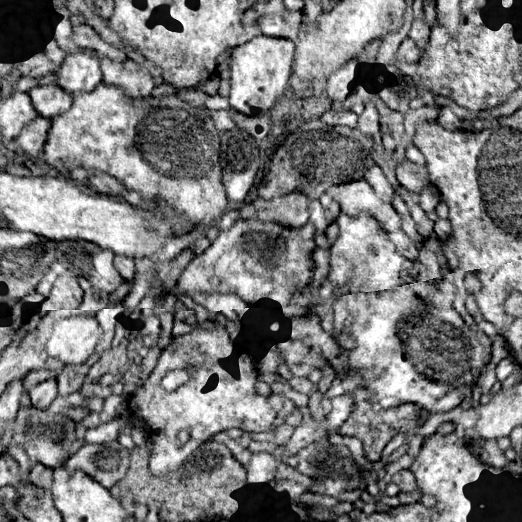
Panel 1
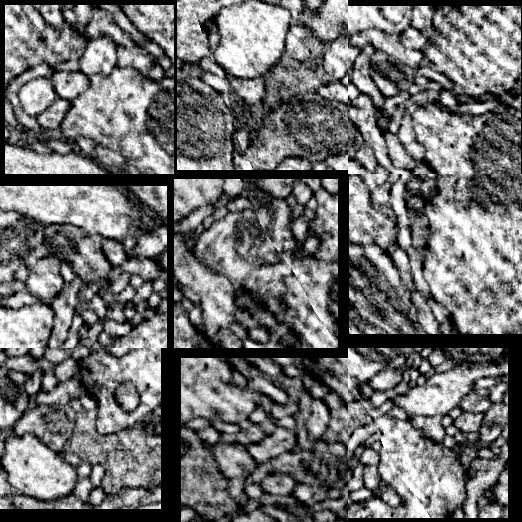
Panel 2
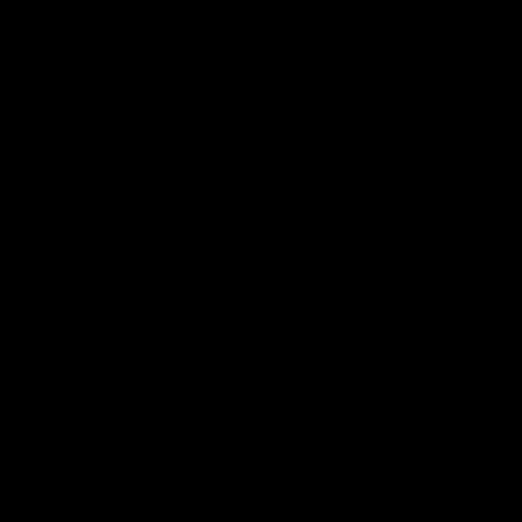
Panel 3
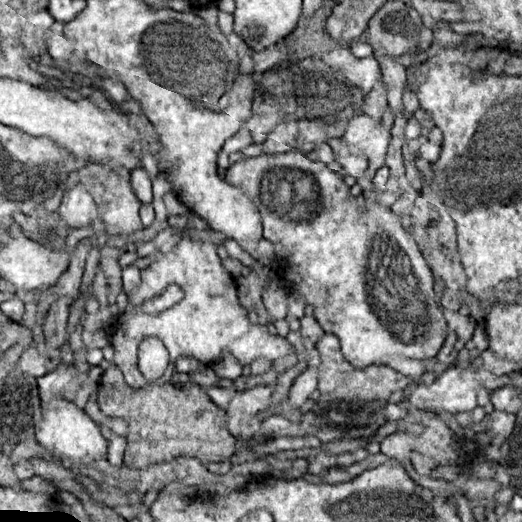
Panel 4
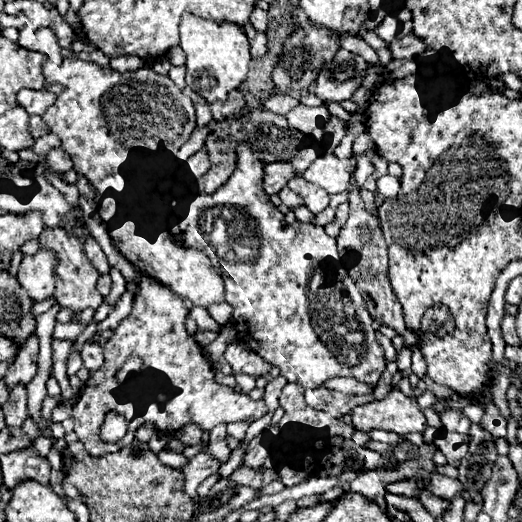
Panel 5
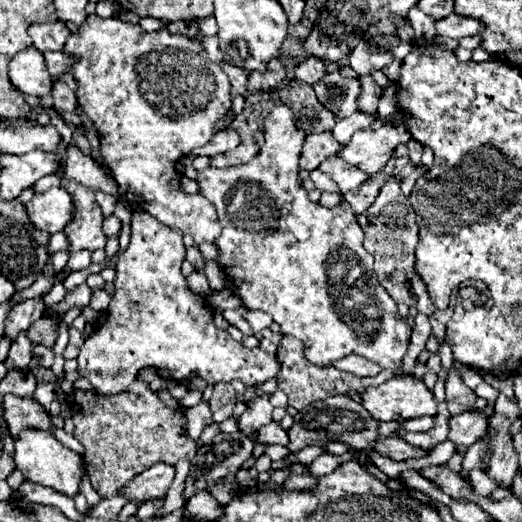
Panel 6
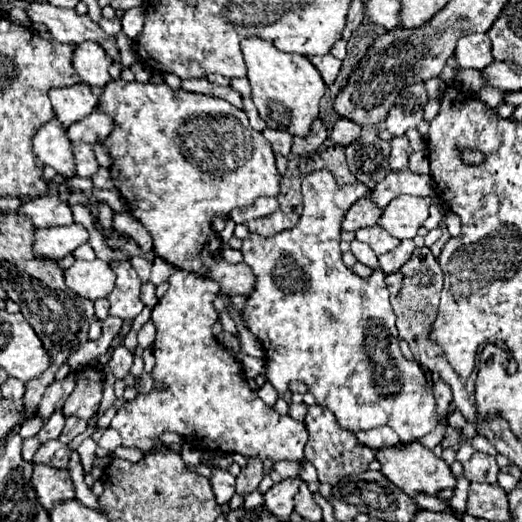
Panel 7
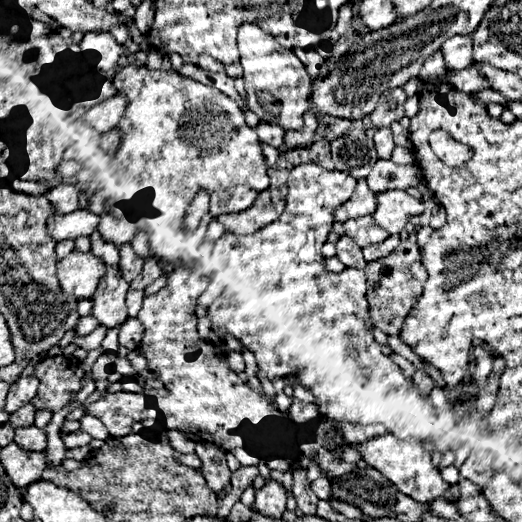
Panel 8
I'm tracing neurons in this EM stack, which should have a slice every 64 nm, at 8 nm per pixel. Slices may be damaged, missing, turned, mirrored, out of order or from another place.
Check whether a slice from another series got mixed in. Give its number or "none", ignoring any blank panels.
none

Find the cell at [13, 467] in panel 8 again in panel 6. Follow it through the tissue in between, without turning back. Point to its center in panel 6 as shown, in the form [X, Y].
[20, 413]

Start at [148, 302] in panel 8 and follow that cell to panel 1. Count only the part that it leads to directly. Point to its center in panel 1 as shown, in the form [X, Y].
[219, 397]

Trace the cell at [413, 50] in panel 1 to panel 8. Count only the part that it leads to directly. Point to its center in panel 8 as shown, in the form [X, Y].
[458, 53]

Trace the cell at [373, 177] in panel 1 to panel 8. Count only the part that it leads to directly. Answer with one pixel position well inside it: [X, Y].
[384, 143]

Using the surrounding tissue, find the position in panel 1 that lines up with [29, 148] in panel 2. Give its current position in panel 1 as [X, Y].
[17, 174]

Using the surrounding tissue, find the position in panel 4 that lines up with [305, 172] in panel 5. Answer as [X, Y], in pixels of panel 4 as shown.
[348, 131]

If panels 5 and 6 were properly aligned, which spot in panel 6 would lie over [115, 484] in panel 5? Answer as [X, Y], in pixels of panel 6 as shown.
[120, 427]

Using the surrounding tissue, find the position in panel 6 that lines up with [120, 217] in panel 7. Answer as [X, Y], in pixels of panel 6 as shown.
[89, 148]

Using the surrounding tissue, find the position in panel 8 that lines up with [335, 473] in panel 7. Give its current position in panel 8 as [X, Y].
[328, 467]

